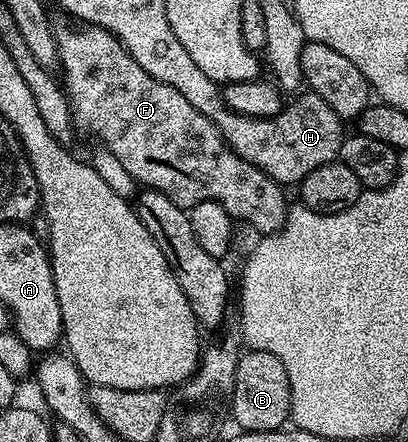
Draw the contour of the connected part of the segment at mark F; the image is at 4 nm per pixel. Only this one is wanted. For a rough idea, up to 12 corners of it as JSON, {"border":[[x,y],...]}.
{"border":[[106,29],[55,34],[79,130],[261,236],[285,188]]}

